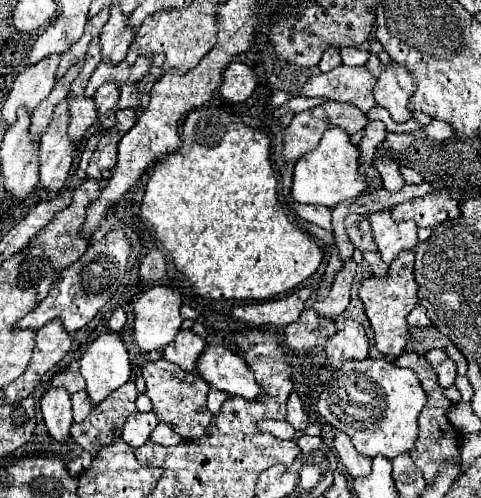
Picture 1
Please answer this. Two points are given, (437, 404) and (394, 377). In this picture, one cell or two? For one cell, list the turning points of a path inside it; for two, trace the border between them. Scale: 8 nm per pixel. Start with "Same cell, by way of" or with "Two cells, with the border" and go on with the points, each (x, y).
Two cells, with the border (394, 360), (399, 367), (411, 368), (418, 375), (418, 380), (427, 396), (426, 405), (418, 416), (418, 440), (416, 440), (414, 448), (408, 453)

